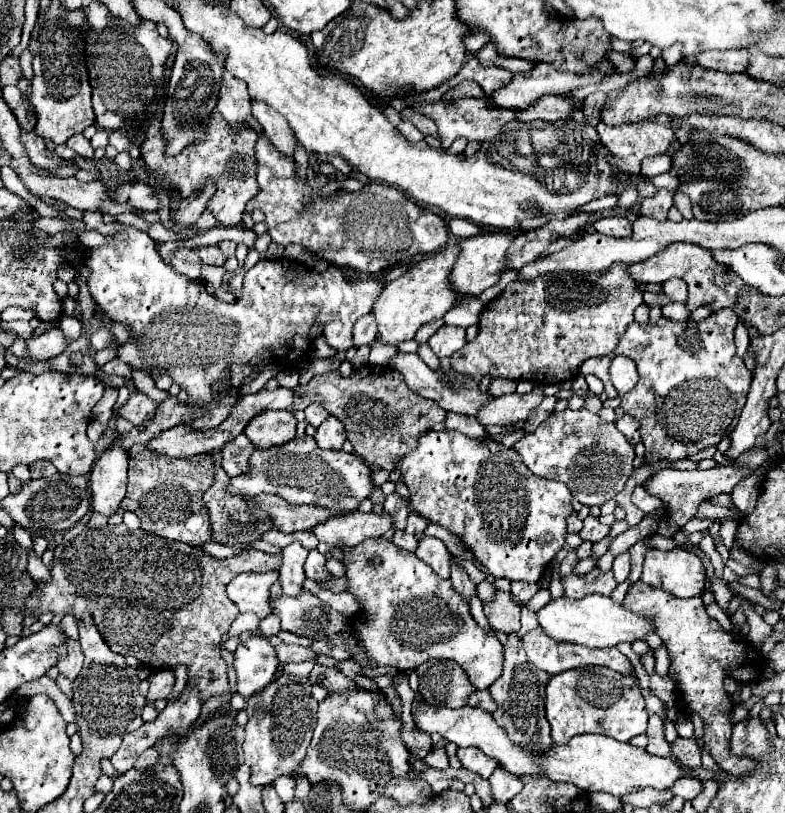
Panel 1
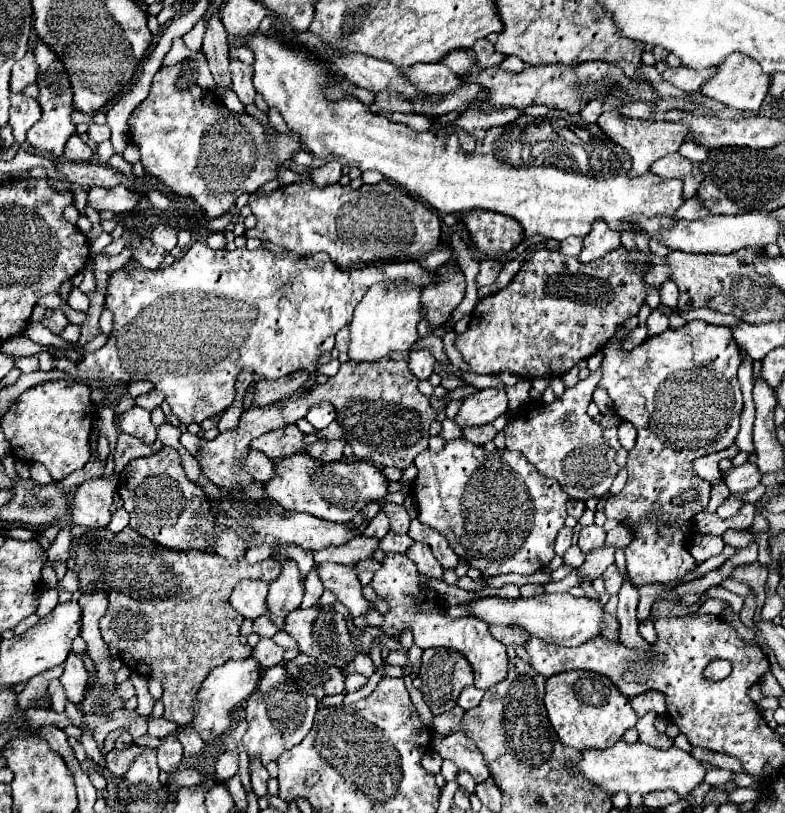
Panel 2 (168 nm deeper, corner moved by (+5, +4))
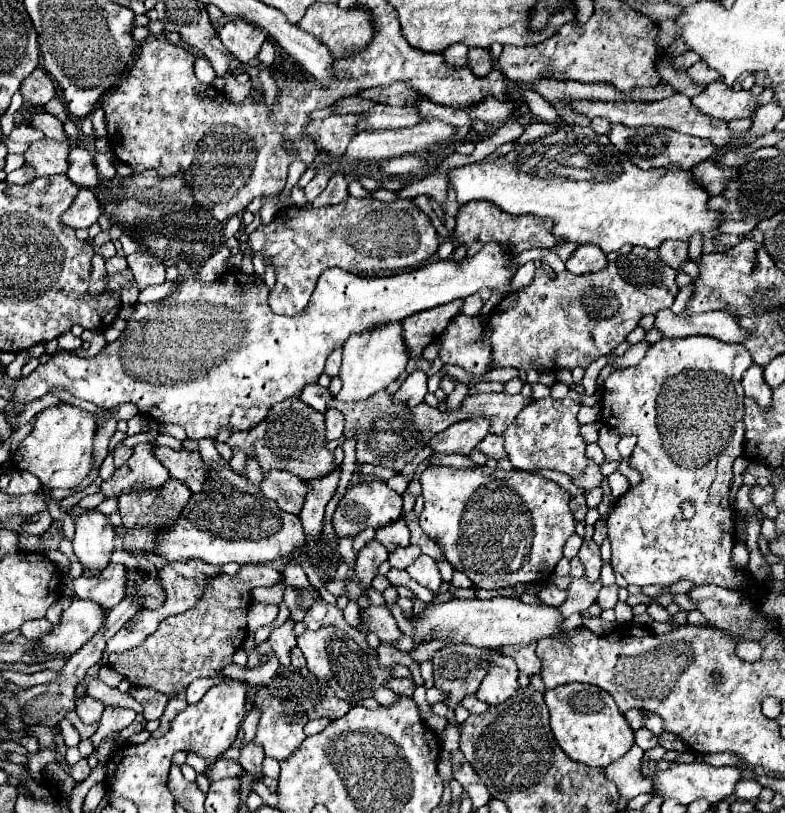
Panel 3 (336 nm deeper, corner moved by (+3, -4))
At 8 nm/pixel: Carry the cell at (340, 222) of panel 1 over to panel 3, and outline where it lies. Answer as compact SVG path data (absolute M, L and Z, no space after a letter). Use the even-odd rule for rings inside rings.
M347 197L339 205L327 207L285 207L281 209L269 225L259 225L247 239L251 251L261 251L267 261L271 261L277 269L277 283L269 293L269 305L279 315L295 315L307 307L309 297L315 289L319 275L327 267L339 267L343 271L351 271L363 277L381 277L381 275L397 275L411 267L419 267L429 261L439 249L439 235L431 223L431 219L417 209L411 199L395 199L395 201L377 201L377 199L357 199Z

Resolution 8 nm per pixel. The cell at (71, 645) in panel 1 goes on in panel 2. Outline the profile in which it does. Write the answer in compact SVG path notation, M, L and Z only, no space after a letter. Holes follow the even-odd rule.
M71 653L65 661L65 673L61 675L61 685L65 687L65 695L71 703L81 705L81 699L85 699L85 683L89 675L83 667L83 661L79 655Z

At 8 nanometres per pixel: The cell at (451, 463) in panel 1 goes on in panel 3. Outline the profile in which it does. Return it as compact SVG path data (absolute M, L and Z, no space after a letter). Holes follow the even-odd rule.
M487 465L473 469L427 467L419 481L425 497L425 507L419 517L421 529L435 543L439 543L453 569L463 571L475 587L505 589L515 583L547 583L557 561L563 557L563 545L567 537L575 533L575 519L569 511L571 495L555 481L537 473L519 469L503 471L491 469Z

